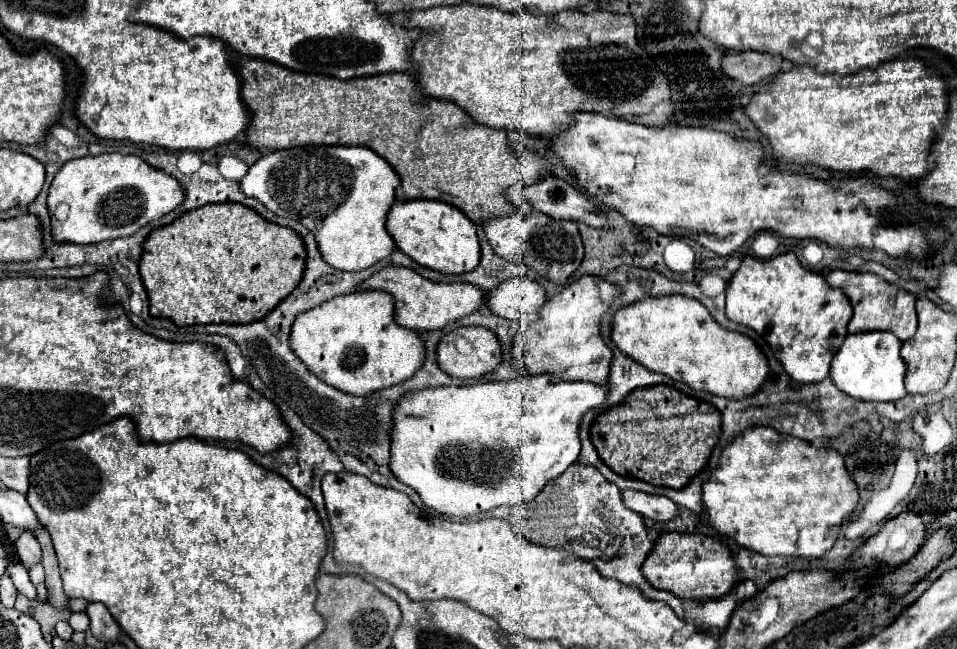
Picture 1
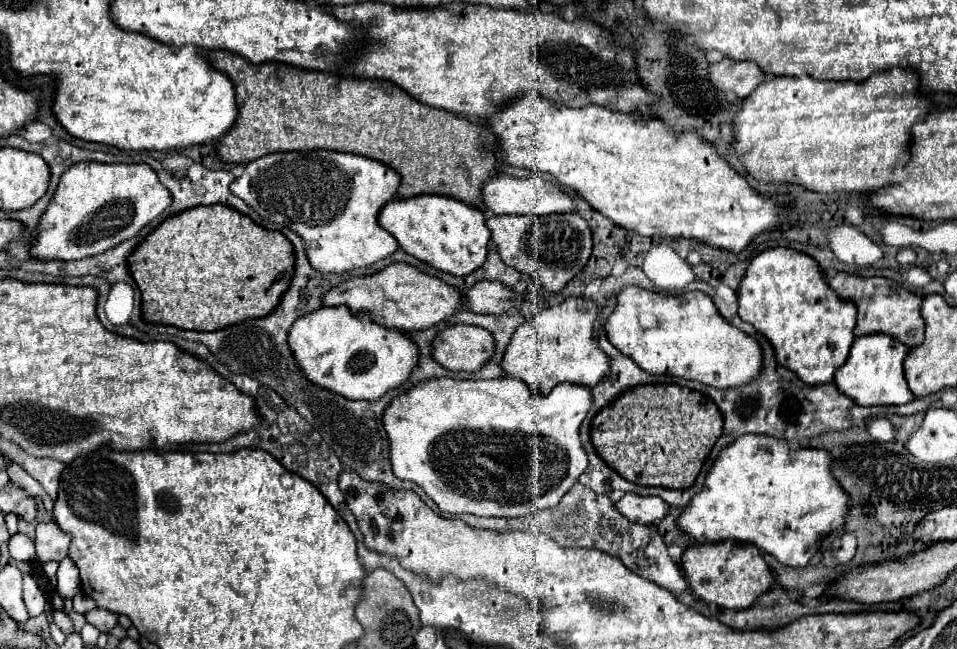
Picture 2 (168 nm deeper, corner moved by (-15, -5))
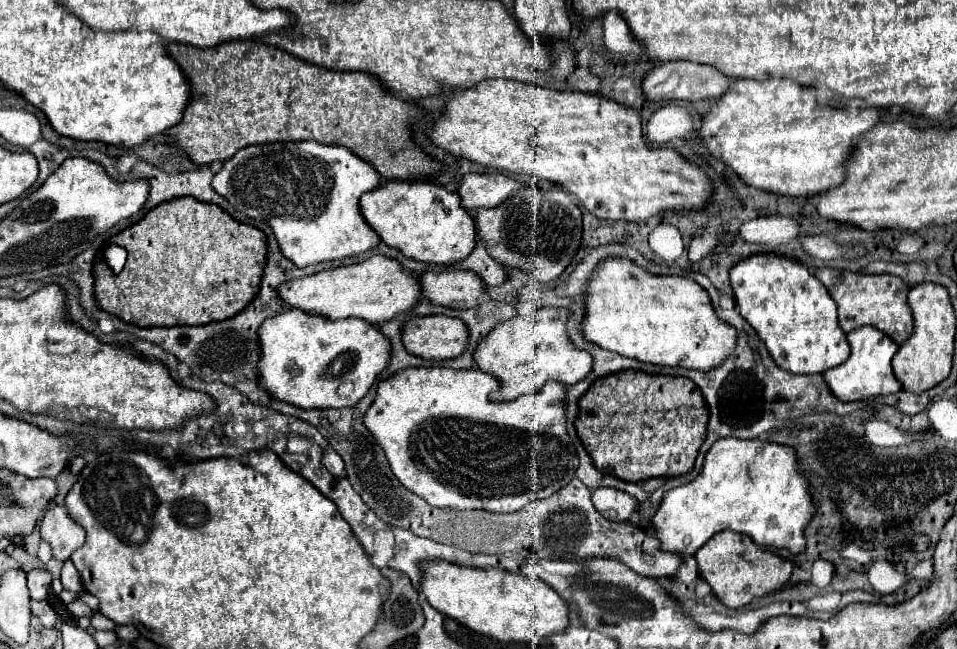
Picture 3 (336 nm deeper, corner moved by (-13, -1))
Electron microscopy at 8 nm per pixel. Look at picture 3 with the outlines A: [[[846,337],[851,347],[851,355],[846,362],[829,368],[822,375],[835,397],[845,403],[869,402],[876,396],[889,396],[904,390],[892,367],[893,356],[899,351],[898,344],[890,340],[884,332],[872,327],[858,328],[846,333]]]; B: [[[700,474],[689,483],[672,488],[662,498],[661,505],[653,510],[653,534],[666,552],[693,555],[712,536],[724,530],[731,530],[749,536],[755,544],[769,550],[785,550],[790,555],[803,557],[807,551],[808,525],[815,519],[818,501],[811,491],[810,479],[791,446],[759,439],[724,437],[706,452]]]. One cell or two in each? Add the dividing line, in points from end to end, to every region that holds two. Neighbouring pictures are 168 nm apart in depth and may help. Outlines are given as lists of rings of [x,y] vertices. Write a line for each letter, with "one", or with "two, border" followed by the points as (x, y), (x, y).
A: one
B: one

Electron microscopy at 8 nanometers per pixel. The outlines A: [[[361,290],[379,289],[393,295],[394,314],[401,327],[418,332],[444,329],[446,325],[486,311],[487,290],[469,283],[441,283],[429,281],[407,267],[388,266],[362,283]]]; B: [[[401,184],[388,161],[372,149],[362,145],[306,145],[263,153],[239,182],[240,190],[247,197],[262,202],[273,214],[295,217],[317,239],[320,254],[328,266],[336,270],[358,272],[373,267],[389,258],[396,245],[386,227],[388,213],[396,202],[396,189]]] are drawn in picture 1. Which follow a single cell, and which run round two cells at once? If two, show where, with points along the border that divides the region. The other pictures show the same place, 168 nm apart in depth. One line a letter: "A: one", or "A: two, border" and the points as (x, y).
A: one
B: one

